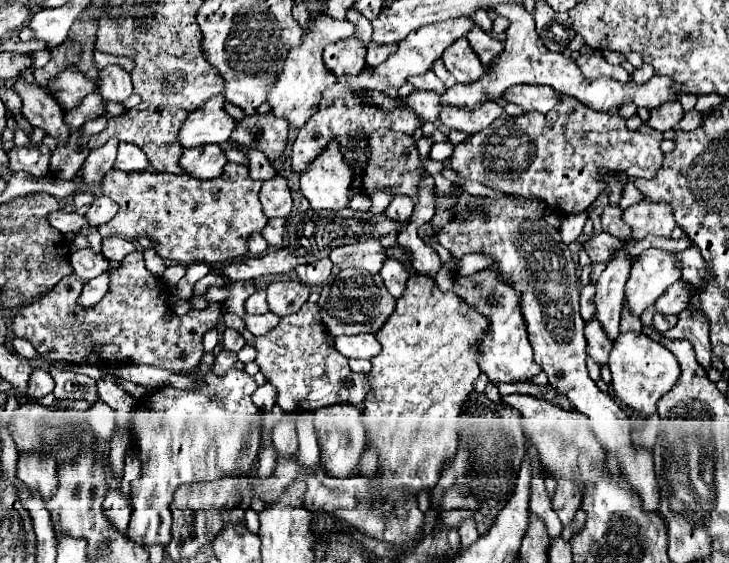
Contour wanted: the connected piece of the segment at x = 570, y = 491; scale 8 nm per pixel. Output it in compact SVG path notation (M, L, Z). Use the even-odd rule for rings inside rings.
M557 479L557 489L555 489L555 495L551 501L553 501L553 509L559 515L561 523L567 527L579 509L581 485L573 483L573 481Z

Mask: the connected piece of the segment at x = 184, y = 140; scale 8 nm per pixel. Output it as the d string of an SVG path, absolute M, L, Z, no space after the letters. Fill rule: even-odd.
M211 97L201 109L195 109L179 129L179 145L183 149L191 149L195 145L207 143L225 143L229 141L231 131L235 129L235 119L223 109L225 97Z

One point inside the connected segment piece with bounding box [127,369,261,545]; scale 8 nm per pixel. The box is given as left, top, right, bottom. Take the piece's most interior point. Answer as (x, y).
(213, 431)

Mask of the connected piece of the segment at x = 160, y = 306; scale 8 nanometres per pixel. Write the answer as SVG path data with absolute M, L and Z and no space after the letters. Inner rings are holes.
M133 251L121 267L109 271L109 291L93 307L77 303L83 291L79 277L65 277L49 293L25 305L13 317L13 333L27 339L41 357L71 365L123 367L123 365L151 365L173 371L177 375L189 373L197 367L203 355L203 333L217 327L221 319L221 303L209 301L205 309L191 307L187 315L179 317L169 307L169 287L147 271L143 253Z

